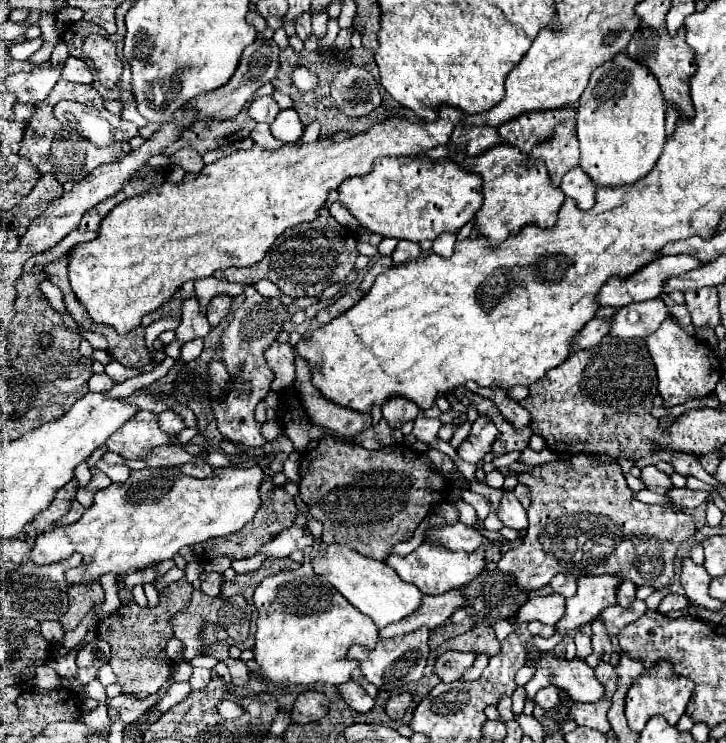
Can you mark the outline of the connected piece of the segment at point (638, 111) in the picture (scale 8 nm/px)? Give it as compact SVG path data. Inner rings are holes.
M619 53L613 61L593 71L579 99L577 139L581 169L597 187L631 185L647 177L665 145L665 101L659 83L641 63Z

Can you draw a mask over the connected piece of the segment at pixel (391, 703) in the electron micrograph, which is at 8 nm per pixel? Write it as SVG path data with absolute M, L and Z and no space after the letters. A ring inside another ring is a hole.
M397 695L397 697L393 697L393 699L389 699L387 701L387 705L385 705L385 709L387 709L387 715L391 717L391 719L401 719L403 715L405 715L405 709L411 705L411 695Z

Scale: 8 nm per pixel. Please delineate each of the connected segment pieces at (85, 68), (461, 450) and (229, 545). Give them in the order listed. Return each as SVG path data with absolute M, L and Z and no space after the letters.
M67 57L67 61L63 63L61 69L61 79L71 81L71 83L83 83L83 85L91 85L93 83L93 73L91 73L91 65L83 59L77 57Z
M479 417L471 425L469 437L457 447L457 457L461 461L477 465L485 457L485 453L489 453L489 447L495 437L497 437L497 429L493 427L493 423L485 417Z
M265 481L261 485L261 507L257 509L255 517L241 529L241 531L235 531L235 533L229 533L225 537L217 537L217 539L207 539L205 543L199 543L199 545L193 545L193 551L195 551L195 557L199 561L211 561L213 557L217 555L229 555L233 559L245 559L245 557L253 557L259 547L263 543L267 543L269 539L273 539L273 535L281 533L285 527L291 527L293 525L293 519L295 519L295 503L293 499L285 493L283 487L277 487L269 481Z

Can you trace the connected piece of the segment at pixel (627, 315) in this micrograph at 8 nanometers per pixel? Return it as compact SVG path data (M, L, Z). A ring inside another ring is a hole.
M661 297L625 305L613 315L609 335L627 337L627 339L631 339L631 337L647 337L653 331L657 331L657 327L667 317L667 313L669 311L667 311Z

